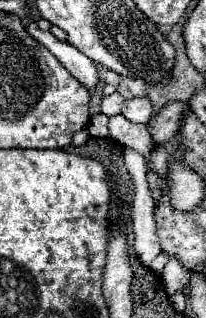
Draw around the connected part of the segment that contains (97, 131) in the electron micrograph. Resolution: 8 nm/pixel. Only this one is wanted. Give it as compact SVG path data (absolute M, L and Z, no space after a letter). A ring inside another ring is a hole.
M98 113L90 119L90 125L88 125L88 131L92 137L108 137L108 117Z

